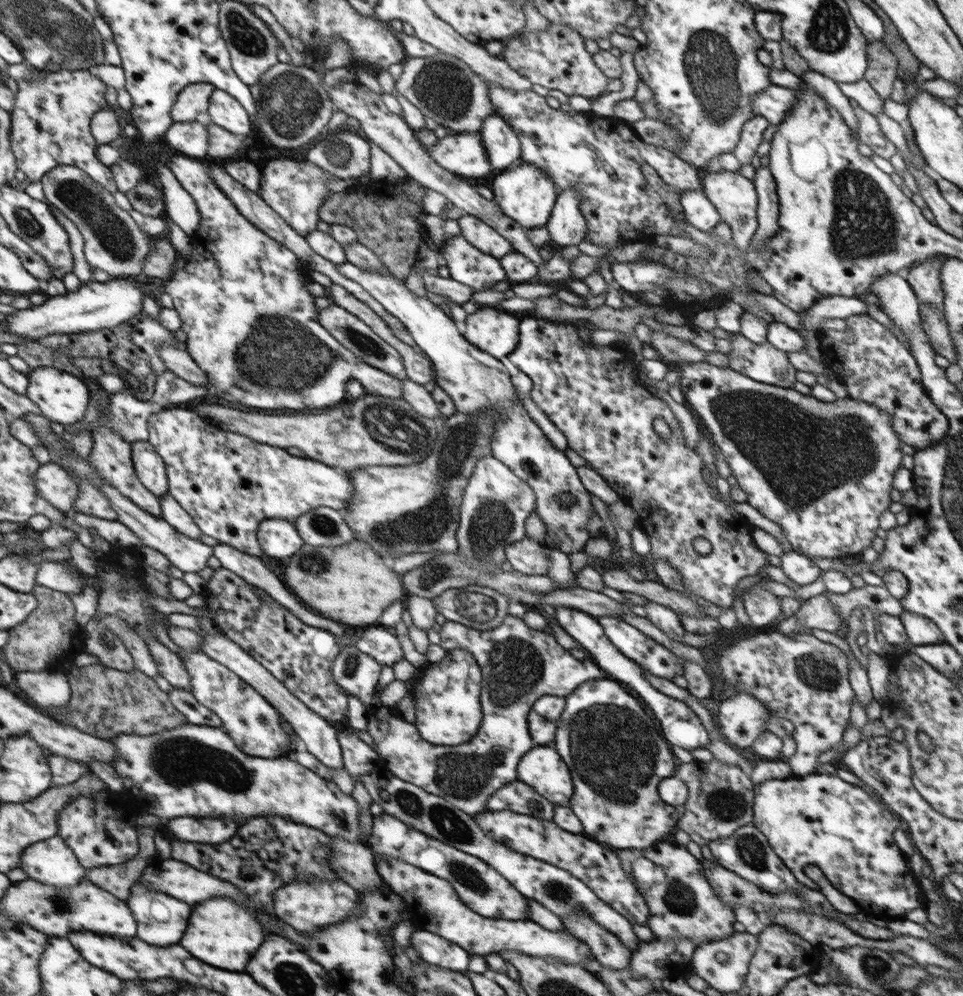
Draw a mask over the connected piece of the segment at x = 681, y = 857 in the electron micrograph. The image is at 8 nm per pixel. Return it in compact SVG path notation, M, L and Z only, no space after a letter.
M670 835L646 850L616 850L620 864L626 874L632 870L632 862L638 858L648 858L664 869L666 878L656 886L644 886L638 881L638 890L648 905L647 926L660 938L692 939L694 944L711 943L732 936L735 914L712 890L709 881L703 875L703 866L684 845L679 845Z

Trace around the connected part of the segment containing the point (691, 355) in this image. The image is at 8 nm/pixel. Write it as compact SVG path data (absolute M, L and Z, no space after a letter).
M651 329L651 346L661 355L663 360L683 360L683 362L702 362L705 360L705 352L696 347L690 341L678 339L664 331Z

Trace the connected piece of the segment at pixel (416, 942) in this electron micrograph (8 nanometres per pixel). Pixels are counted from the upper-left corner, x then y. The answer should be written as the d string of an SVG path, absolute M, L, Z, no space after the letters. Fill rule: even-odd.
M415 929L410 946L416 949L426 964L436 965L436 968L456 972L468 969L471 954L465 948L456 946L433 932Z

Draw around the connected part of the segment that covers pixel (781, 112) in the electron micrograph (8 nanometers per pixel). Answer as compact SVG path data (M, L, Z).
M770 84L770 87L753 100L753 109L756 115L767 118L770 125L778 125L789 115L797 102L799 98L796 91Z

